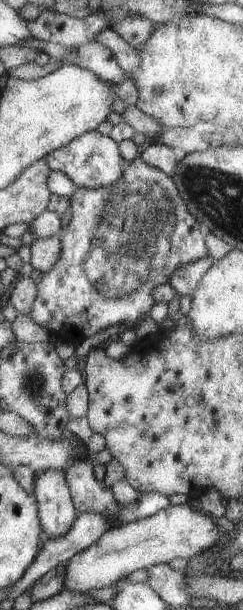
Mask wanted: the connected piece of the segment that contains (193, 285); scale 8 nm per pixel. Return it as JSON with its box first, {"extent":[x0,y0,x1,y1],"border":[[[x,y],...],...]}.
{"extent":[168,256,215,295],"border":[[[210,256],[201,257],[196,261],[185,263],[182,267],[175,269],[169,277],[168,283],[179,295],[190,295],[197,290],[200,280],[215,262]]]}

